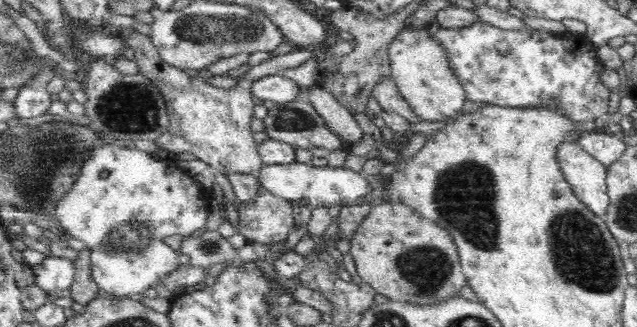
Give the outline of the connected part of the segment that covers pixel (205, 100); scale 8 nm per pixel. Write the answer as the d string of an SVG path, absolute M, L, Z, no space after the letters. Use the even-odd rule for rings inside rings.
M133 28L119 32L126 47L134 49L139 73L147 77L159 90L170 117L169 133L158 137L152 146L163 150L170 157L176 153L194 154L223 175L228 173L253 173L262 167L258 154L258 143L250 132L250 121L254 115L256 97L250 85L238 84L230 89L216 87L200 81L193 72L185 71L166 63L152 43L151 36L138 33Z

